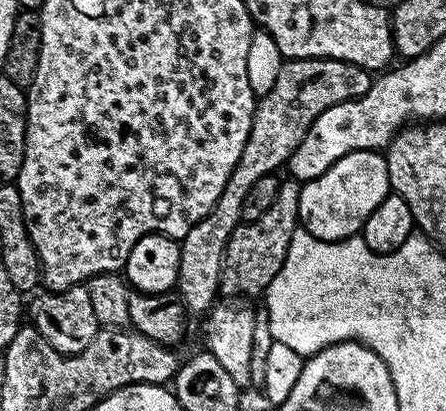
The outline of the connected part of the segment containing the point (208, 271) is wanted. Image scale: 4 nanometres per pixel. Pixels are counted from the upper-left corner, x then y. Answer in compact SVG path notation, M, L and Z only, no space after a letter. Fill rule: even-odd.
M327 57L283 60L276 83L254 106L248 143L244 143L244 151L240 151L240 159L232 175L228 175L228 183L224 183L220 199L216 199L212 211L208 211L208 215L204 215L204 219L200 219L200 223L196 223L192 231L188 231L188 235L180 238L180 271L176 289L184 298L191 314L205 314L215 304L214 296L219 296L222 261L226 258L232 231L242 221L242 208L248 190L259 179L264 179L264 175L277 174L278 168L281 165L283 168L289 162L292 151L300 147L300 139L308 135L308 127L316 123L321 113L328 111L328 107L336 107L336 103L362 97L370 90L371 80L371 74L367 70L347 61Z

